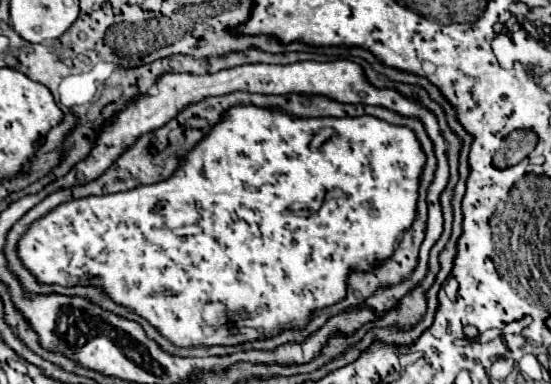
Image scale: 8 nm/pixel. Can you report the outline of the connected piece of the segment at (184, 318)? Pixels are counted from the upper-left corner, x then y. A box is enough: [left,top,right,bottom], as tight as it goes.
[17,105,427,349]

